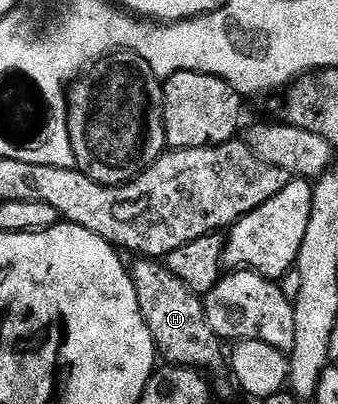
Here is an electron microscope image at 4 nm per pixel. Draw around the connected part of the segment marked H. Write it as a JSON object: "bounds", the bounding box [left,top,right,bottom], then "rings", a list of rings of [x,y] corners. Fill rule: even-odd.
{"bounds":[129,259,225,371],"rings":[[[139,259],[136,262],[135,266],[130,266],[129,272],[137,291],[143,321],[153,335],[158,356],[168,365],[188,365],[200,371],[217,368],[219,360],[222,357],[224,360],[225,349],[222,349],[224,346],[213,327],[209,327],[203,310],[204,298],[168,271],[162,260]]]}

